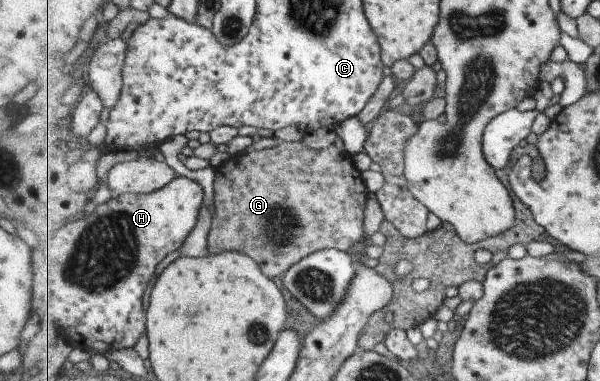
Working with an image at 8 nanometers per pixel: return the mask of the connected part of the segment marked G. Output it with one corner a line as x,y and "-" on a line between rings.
283,142
272,148
264,148
256,151
250,149
242,154
232,156
219,167
215,169
214,179
214,203
212,206
212,227
208,235
209,251
213,255
219,255
226,251
238,251
252,257
261,269
271,279
273,277
281,277
289,267
293,267
295,263
299,263
303,257
321,251
321,249
335,248
341,251
351,251
357,243
365,240
365,207
367,207
369,199
369,191
365,185
365,179
361,175
361,170
353,163
352,154
350,154
344,147
337,147
334,143
328,148
313,149
300,142

